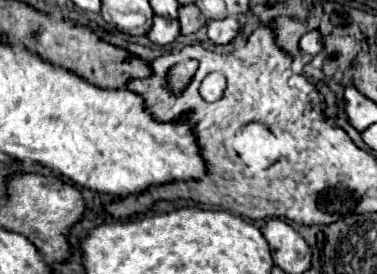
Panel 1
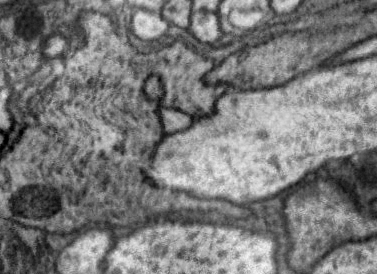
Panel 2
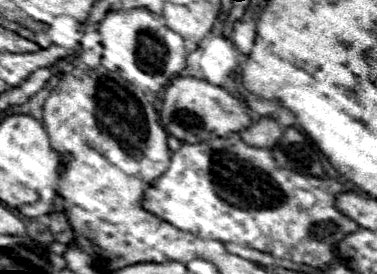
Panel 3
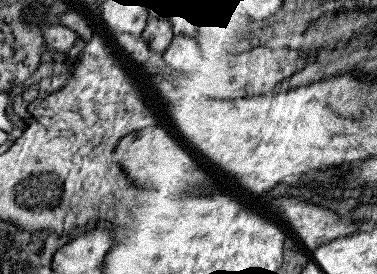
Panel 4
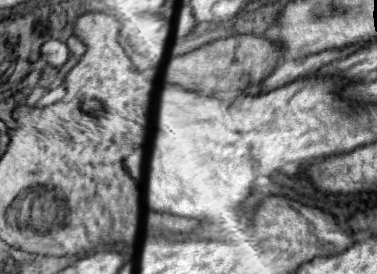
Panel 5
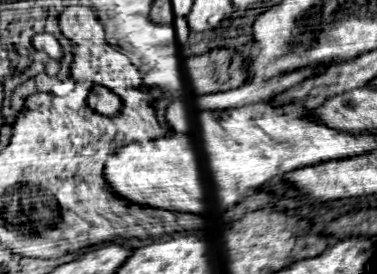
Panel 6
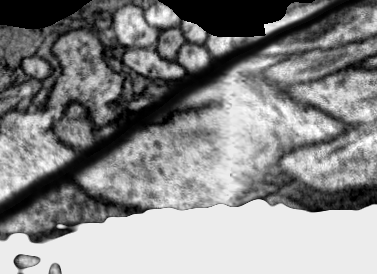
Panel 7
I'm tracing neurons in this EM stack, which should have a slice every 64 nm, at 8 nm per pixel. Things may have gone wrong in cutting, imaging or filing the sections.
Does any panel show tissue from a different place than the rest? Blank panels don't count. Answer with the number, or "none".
3

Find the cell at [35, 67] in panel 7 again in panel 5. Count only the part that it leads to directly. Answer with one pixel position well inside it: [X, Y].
[57, 54]

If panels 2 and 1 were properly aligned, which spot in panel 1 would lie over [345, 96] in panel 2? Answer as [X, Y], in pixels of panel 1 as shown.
[30, 98]

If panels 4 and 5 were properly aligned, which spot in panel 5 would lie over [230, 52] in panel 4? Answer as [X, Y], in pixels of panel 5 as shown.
[236, 34]

